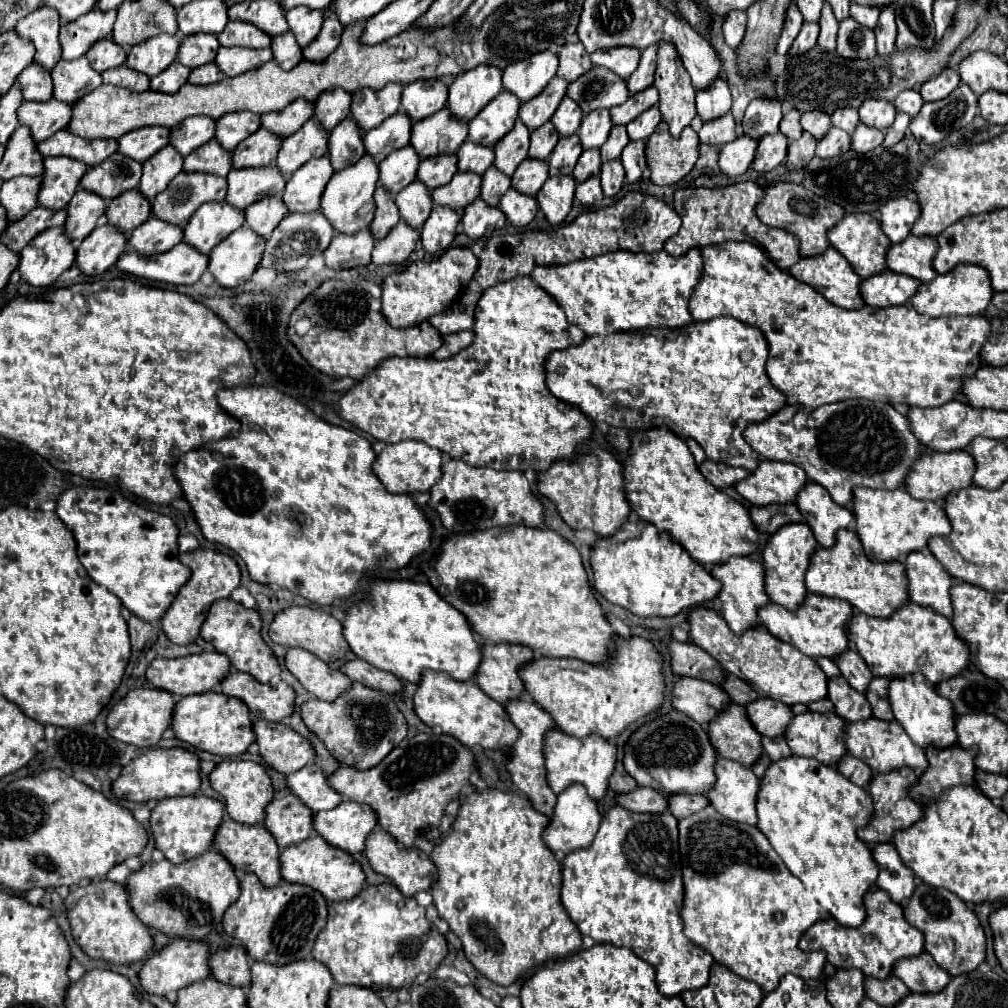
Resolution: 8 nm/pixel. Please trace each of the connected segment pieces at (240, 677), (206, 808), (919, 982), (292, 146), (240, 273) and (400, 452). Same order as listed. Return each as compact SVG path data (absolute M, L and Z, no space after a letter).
M232 670L220 682L222 694L242 700L250 714L270 722L282 722L294 712L294 690L286 682L262 684L246 672Z
M184 796L184 798L164 798L150 810L150 830L156 848L172 864L182 864L190 858L200 856L212 846L214 832L224 818L224 804L206 796Z
M926 952L914 958L896 960L892 966L892 974L900 978L910 988L910 992L922 994L938 992L950 982L950 976L946 976L946 972L942 972L942 968L938 968L938 964L934 964L934 960L926 956Z
M310 118L298 132L284 138L276 158L276 166L288 178L308 160L322 158L326 154L328 154L328 132L316 118Z
M242 226L208 254L208 270L224 288L236 288L254 274L262 260L264 246L264 236L252 232L248 226Z
M398 442L398 444L384 446L384 450L376 456L376 460L372 464L372 472L376 474L376 478L382 482L382 486L388 492L392 492L392 494L416 494L416 492L428 492L430 486L434 486L440 480L442 462L444 462L444 454L438 452L436 448L430 448L428 444L422 444L422 442Z

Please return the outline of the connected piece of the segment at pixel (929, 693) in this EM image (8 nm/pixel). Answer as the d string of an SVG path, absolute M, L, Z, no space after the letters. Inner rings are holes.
M920 672L892 678L888 686L888 702L896 722L900 722L900 726L906 730L916 746L926 748L928 744L934 744L936 748L946 748L950 744L956 744L954 710L946 698L936 694L934 686L930 686Z

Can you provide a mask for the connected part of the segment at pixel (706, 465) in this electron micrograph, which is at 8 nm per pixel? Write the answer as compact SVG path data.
M704 460L698 470L702 472L702 476L714 484L716 488L726 488L726 486L734 486L738 480L744 480L750 472L746 472L744 468L732 468L726 466L722 462L712 462L712 460Z

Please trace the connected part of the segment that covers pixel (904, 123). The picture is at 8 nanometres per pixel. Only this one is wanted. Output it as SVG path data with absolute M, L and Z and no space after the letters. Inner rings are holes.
M898 112L898 116L896 116L894 124L892 124L892 126L886 130L884 146L886 146L886 148L890 148L890 146L894 146L896 142L900 142L900 140L904 138L904 134L906 134L908 124L910 124L910 116L906 116L904 112Z

